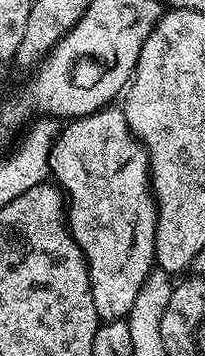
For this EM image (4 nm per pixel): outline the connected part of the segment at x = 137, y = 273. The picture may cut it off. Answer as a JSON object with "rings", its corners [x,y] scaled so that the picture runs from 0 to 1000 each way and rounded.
{"rings":[[[561,292],[410,331],[341,334],[312,354],[327,357],[312,365],[302,357],[268,379],[229,475],[317,548],[327,635],[424,736],[454,865],[473,865],[473,888],[502,904],[576,904],[615,896],[649,865],[649,843],[668,843],[668,820],[688,820],[688,798],[756,739],[756,654],[741,649],[737,567],[717,556],[717,421],[659,390],[595,306]]]}

